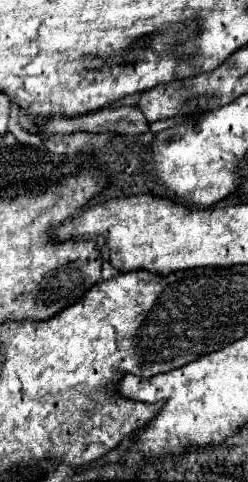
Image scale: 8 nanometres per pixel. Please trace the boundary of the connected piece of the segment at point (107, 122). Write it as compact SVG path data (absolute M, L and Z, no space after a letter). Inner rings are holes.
M120 106L120 108L102 108L92 114L84 114L80 118L52 118L48 124L40 126L42 134L72 134L76 130L84 132L118 132L122 136L146 134L148 122L144 114L136 106Z

